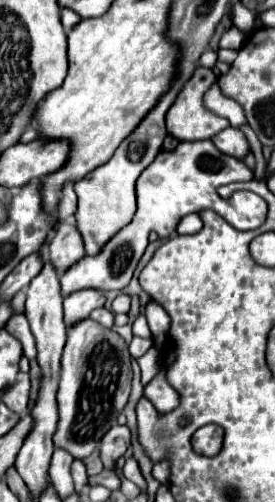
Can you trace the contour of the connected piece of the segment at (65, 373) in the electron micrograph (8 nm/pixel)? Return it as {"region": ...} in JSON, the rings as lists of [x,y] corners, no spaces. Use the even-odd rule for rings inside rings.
{"region":[[[90,317],[88,321],[80,321],[80,325],[70,325],[66,331],[66,347],[60,369],[60,423],[54,435],[54,445],[70,451],[76,459],[98,449],[100,437],[116,425],[116,419],[128,401],[130,383],[132,369],[128,345],[116,331],[102,327]]]}

